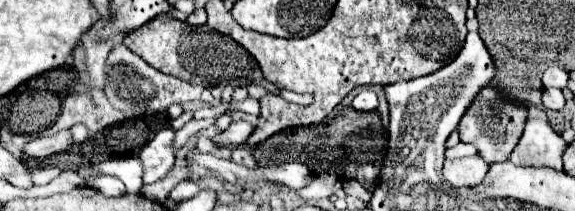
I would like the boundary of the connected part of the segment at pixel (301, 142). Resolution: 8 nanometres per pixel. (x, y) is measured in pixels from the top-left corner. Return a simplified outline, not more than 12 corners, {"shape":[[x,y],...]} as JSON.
{"shape":[[371,112],[285,128],[253,148],[259,166],[301,162],[379,186],[387,128]]}

